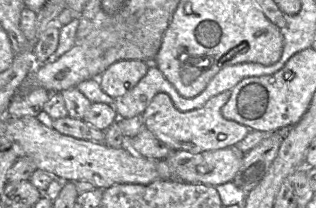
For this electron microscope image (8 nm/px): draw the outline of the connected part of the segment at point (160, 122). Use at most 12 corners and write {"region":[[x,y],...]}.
{"region":[[230,91],[181,111],[158,93],[144,128],[173,150],[234,147],[251,129],[222,115]]}

